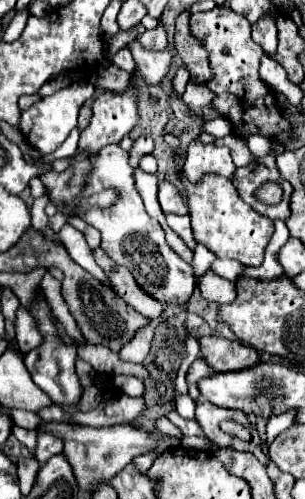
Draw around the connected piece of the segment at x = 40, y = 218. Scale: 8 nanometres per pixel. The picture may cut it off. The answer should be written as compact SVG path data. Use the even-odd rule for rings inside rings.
M48 191L42 197L34 199L34 203L32 203L32 209L30 209L32 211L32 227L40 229L48 239L54 239L54 231L48 229L48 217L44 213L46 205L48 205Z

